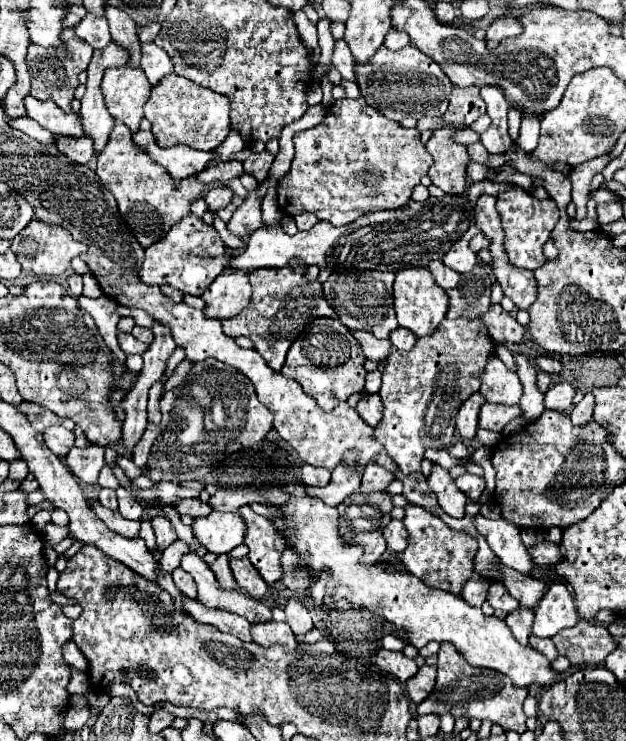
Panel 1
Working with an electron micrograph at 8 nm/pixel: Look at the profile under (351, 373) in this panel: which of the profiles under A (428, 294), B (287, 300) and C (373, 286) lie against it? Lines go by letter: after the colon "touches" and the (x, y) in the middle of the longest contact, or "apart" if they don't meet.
A: apart
B: touches (300, 334)
C: touches (343, 323)

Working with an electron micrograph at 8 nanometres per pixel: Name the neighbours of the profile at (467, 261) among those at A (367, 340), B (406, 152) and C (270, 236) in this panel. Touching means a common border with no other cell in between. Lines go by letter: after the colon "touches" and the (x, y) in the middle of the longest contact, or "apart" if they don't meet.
A: apart
B: apart
C: touches (456, 240)

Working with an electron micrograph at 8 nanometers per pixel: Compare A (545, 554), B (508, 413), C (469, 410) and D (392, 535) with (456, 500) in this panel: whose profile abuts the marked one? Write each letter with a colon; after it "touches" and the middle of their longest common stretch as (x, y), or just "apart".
A: apart
B: apart
C: apart
D: apart

